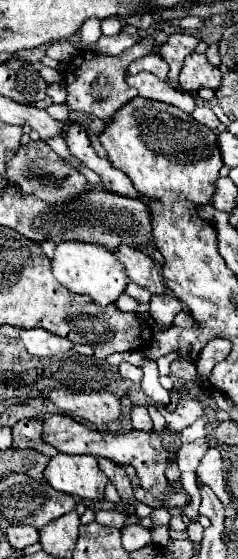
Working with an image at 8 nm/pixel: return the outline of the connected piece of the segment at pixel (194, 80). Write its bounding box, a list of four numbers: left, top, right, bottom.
[179,52,221,92]

